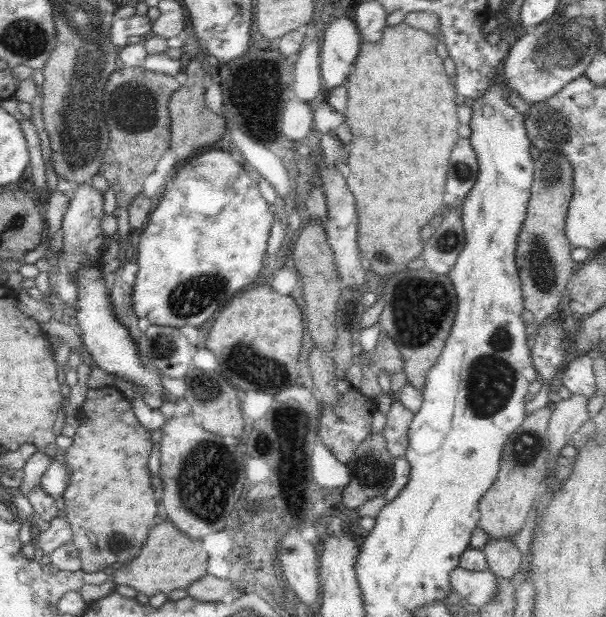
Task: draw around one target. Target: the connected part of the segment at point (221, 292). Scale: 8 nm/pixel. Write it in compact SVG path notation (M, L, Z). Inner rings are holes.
M210 150L210 152L204 152L201 154L195 154L194 156L183 162L173 172L169 178L170 186L166 186L161 195L160 202L156 206L156 210L150 214L149 226L146 226L145 231L140 236L139 243L135 247L136 256L135 262L140 267L136 276L135 286L132 290L132 312L136 313L138 318L148 318L150 324L162 327L174 327L182 328L182 326L202 326L208 316L212 316L214 312L218 312L222 306L228 304L228 300L232 300L232 296L236 292L240 292L244 286L252 284L260 270L262 270L262 258L266 254L266 242L268 242L268 234L270 234L270 228L272 228L272 222L274 222L274 216L266 204L266 200L260 196L258 192L258 186L250 180L250 176L246 174L246 170L234 162L234 157L230 152L224 152L224 150Z

